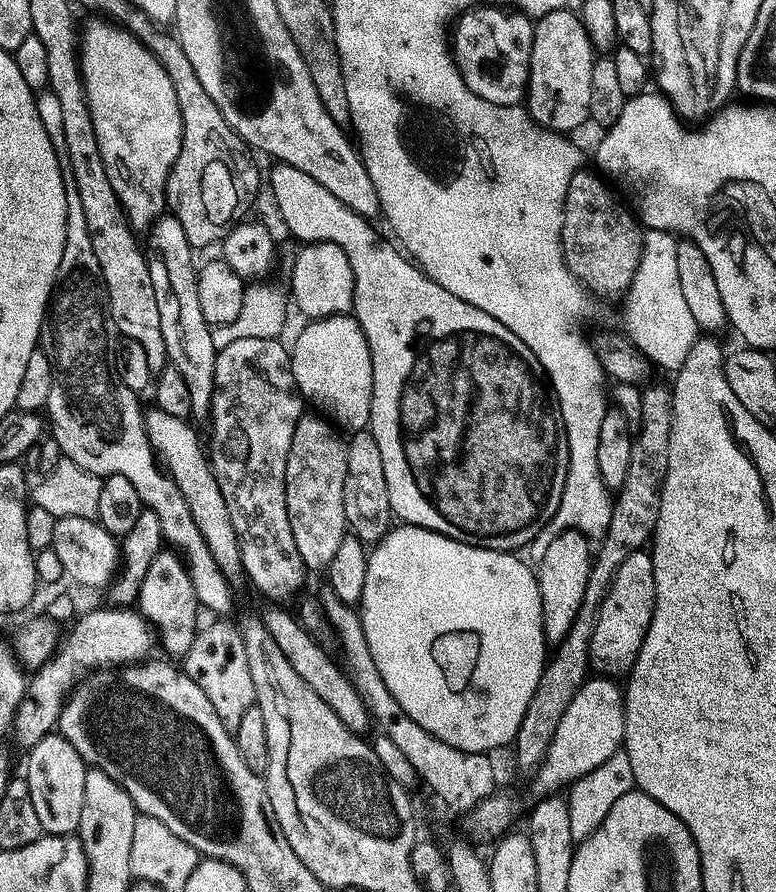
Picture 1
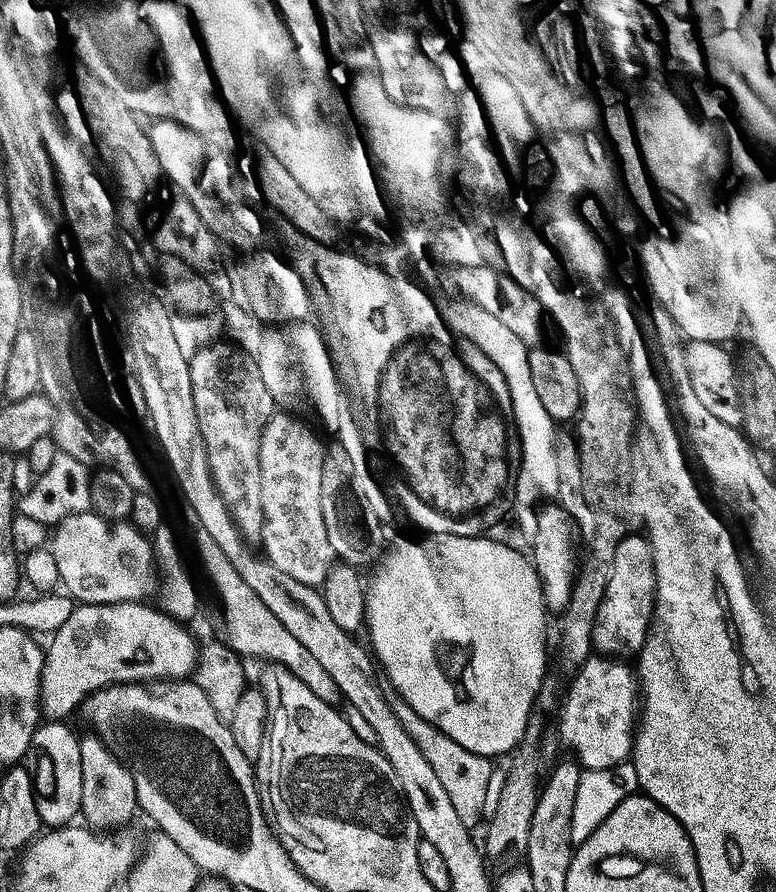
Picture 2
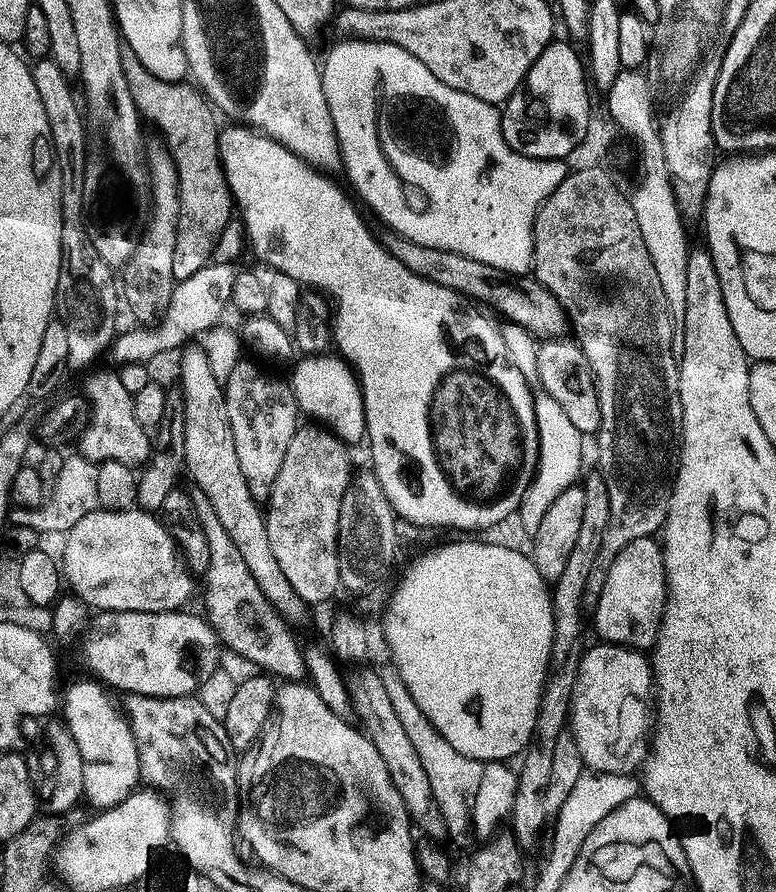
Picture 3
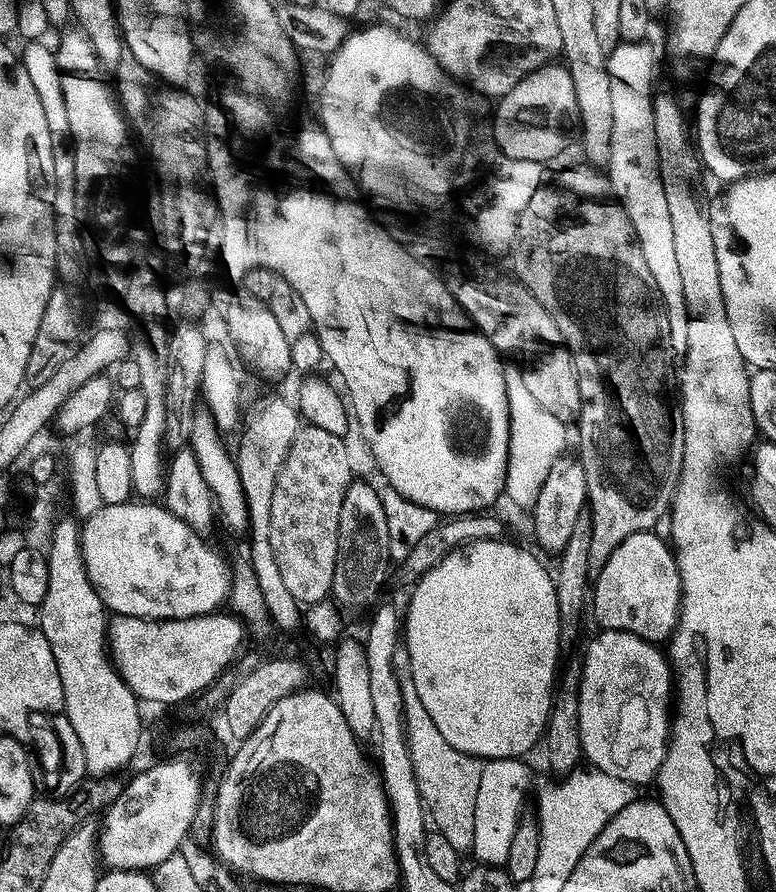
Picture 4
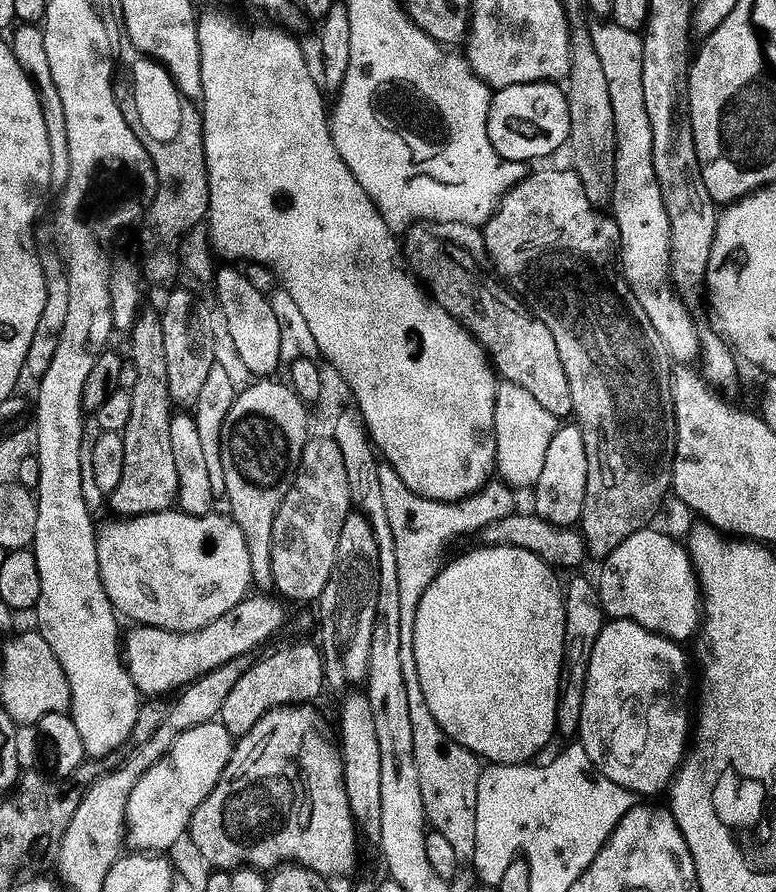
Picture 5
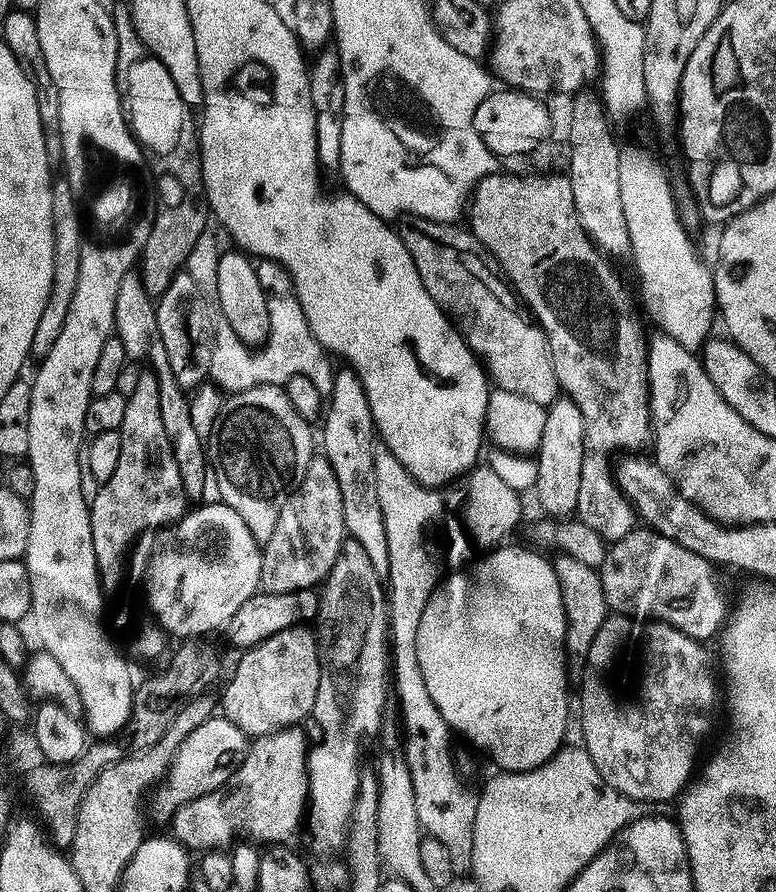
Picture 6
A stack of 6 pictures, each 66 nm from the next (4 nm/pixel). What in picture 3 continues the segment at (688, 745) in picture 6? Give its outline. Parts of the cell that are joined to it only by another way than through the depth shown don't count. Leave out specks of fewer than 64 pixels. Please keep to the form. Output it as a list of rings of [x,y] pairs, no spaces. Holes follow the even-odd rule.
[[[597,643],[597,648],[589,647],[584,653],[580,663],[580,673],[576,688],[572,692],[572,714],[570,717],[570,732],[576,737],[578,750],[582,750],[585,769],[602,774],[622,774],[623,776],[636,776],[643,769],[644,763],[648,760],[650,745],[654,737],[654,689],[656,678],[652,670],[651,659],[643,651],[634,648],[623,648],[617,644]]]

